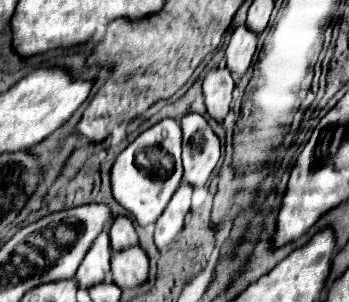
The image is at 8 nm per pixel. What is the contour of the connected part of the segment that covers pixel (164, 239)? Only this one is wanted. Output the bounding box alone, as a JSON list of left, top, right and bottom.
[154,182,192,250]

